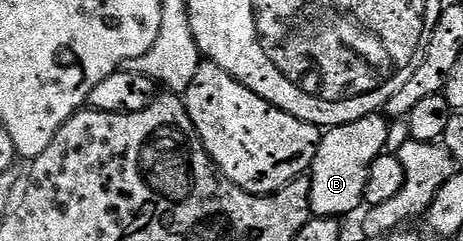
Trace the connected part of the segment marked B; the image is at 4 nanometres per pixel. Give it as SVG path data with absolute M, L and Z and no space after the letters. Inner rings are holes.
M376 112L351 123L326 128L322 132L321 142L315 151L313 168L307 174L311 183L313 217L345 219L348 213L362 208L371 163L375 163L375 159L380 153L386 152L388 146L385 145L389 141L388 123L390 124L380 112Z

